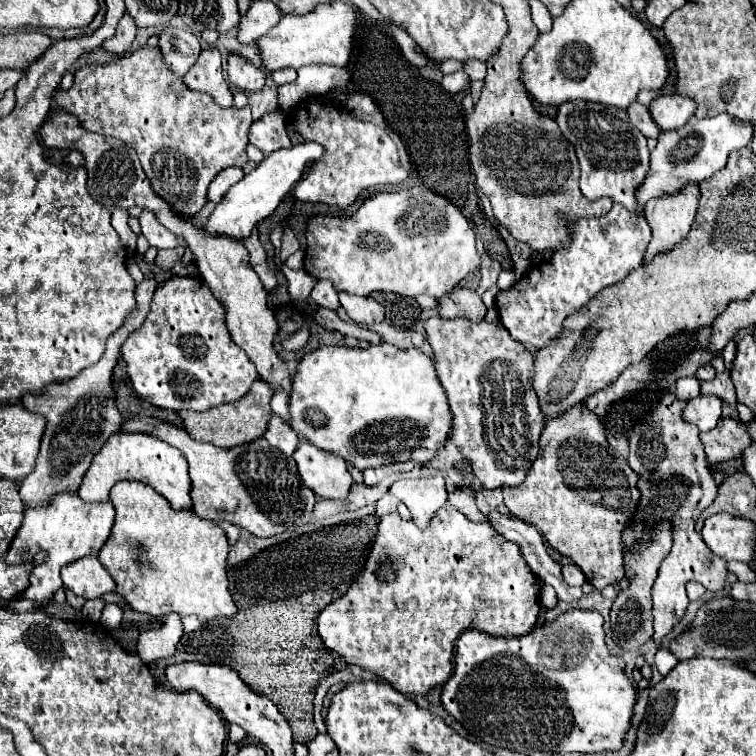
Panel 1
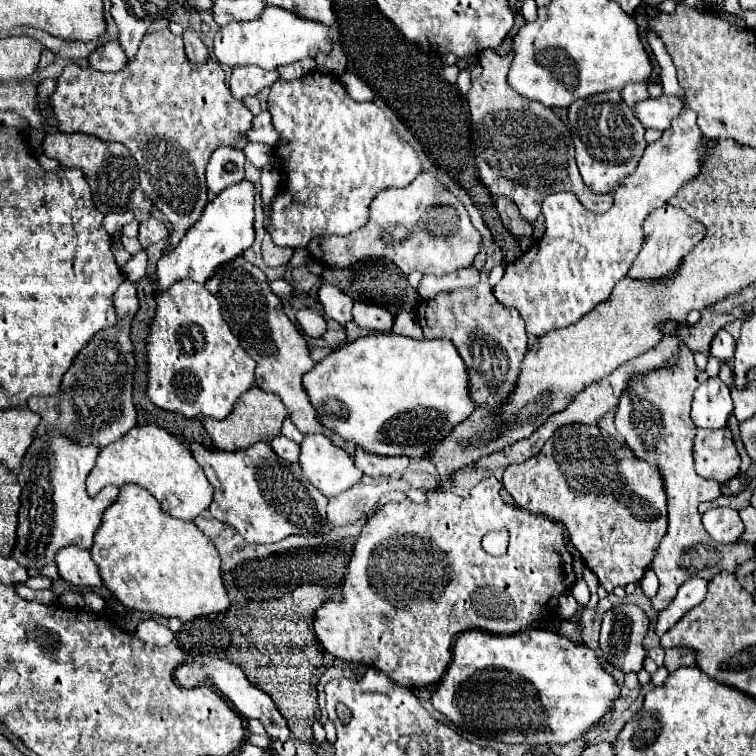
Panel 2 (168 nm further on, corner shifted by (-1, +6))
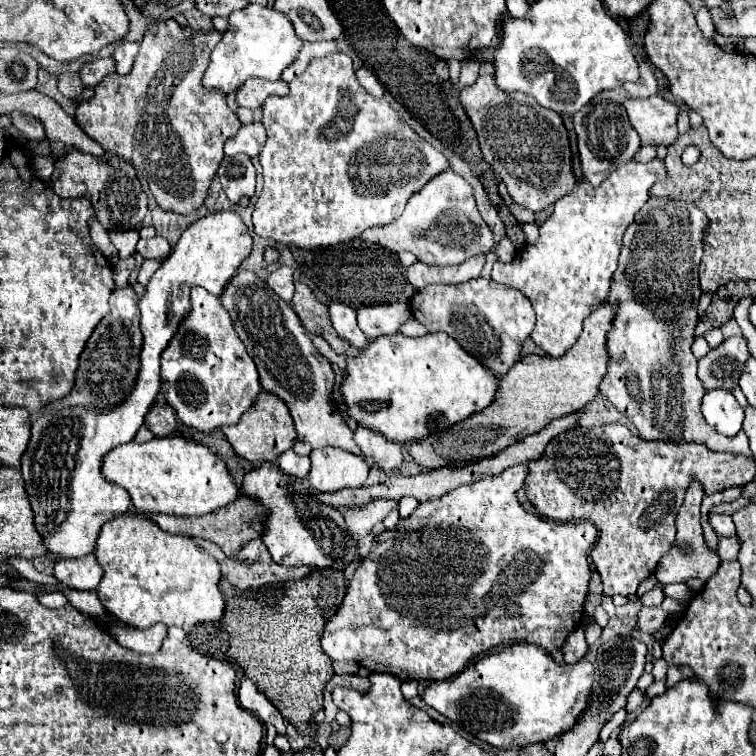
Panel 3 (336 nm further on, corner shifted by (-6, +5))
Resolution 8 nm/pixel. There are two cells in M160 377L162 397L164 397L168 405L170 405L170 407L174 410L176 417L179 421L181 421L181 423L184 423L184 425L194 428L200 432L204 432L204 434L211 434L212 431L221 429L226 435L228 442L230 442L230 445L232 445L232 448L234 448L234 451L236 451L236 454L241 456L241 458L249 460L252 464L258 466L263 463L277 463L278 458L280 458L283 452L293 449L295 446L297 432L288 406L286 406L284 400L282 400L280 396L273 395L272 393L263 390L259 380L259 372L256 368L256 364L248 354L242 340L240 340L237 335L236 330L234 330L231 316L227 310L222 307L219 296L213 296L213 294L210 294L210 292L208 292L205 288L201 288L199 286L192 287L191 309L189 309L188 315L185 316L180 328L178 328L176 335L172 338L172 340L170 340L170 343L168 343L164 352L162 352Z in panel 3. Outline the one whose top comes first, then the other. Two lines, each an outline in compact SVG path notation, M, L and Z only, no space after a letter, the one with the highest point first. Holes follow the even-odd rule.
M199 286L192 287L191 309L176 335L162 352L160 377L162 397L174 410L179 421L204 434L211 434L223 426L238 424L263 390L256 364L234 330L231 316L222 307L219 296L213 296Z
M264 390L260 391L252 408L243 414L238 424L223 426L221 430L236 454L256 466L263 463L277 463L281 454L293 449L297 440L297 432L288 406L280 396Z

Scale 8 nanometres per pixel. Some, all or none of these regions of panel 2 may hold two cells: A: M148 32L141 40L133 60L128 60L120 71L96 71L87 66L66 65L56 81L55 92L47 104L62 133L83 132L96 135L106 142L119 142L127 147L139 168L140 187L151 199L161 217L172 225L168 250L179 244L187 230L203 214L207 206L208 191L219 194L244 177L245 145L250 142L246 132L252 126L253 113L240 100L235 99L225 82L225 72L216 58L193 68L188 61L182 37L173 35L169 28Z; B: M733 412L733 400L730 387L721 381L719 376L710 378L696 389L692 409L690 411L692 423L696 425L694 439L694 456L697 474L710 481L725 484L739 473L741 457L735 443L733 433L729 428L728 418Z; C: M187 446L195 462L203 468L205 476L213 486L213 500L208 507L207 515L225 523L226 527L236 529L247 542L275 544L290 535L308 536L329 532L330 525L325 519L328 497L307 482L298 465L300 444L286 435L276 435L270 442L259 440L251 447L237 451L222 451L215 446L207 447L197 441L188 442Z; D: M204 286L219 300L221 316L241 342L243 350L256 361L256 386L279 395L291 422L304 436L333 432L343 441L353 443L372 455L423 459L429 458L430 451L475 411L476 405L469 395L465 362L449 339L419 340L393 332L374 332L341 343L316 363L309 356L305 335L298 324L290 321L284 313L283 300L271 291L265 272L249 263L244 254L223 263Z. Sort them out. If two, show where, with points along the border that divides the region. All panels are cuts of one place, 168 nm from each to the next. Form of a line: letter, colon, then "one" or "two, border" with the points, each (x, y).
A: two, border (242, 151), (231, 146), (220, 146), (210, 156), (205, 167), (205, 183), (208, 190)
B: two, border (726, 426), (719, 428), (696, 428)
C: two, border (270, 442), (270, 447), (280, 457), (286, 461), (297, 462)
D: two, border (316, 364), (301, 377), (301, 381), (306, 397), (314, 409), (317, 421), (327, 432)

